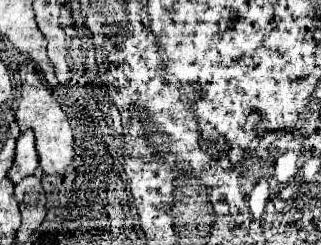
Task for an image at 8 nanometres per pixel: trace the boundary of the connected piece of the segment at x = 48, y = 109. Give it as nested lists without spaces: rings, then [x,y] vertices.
[[[24,64],[20,67],[22,96],[20,96],[20,104],[16,110],[16,122],[18,122],[20,130],[26,130],[26,128],[34,130],[36,152],[38,152],[40,168],[44,170],[44,174],[60,174],[74,160],[72,126],[70,126],[60,102],[54,98],[54,94],[50,90],[46,90],[45,83],[40,76],[30,74],[36,74],[32,64]]]

